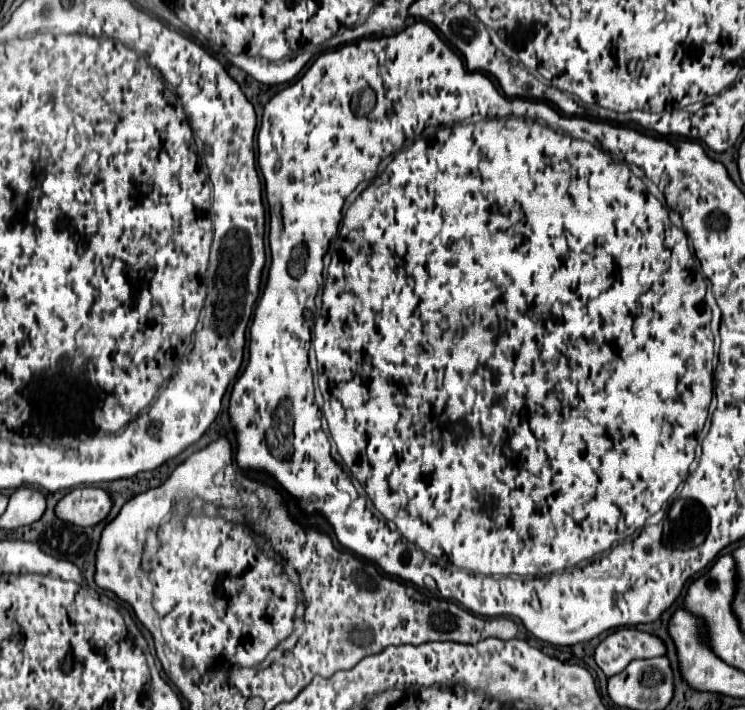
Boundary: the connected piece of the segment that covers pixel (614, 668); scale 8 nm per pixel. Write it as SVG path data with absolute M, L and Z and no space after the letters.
M619 628L595 648L595 662L605 676L615 676L623 672L625 666L635 658L665 656L665 652L667 648L663 640L655 634L635 628Z

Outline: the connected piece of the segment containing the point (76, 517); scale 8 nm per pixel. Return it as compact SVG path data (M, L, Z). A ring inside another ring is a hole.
M75 488L57 504L57 516L77 526L95 526L109 516L113 500L101 488Z

